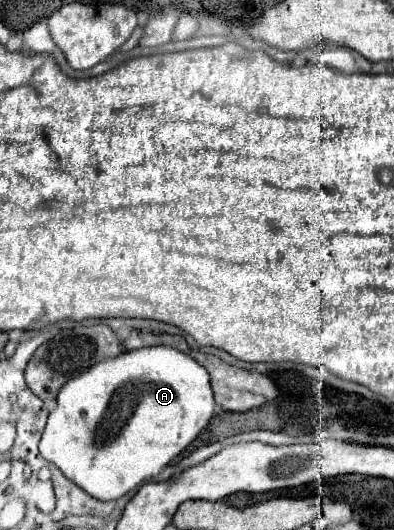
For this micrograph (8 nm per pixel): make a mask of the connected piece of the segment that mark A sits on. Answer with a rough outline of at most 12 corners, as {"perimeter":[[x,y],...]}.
{"perimeter":[[163,345],[63,385],[39,451],[91,497],[159,475],[207,427]]}

